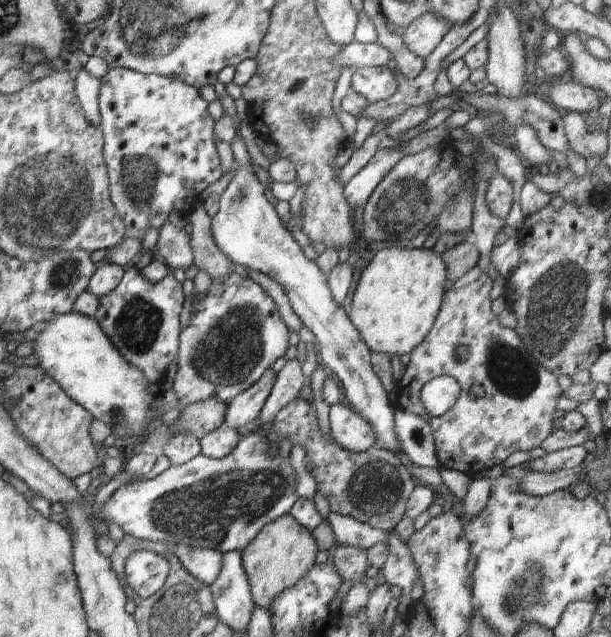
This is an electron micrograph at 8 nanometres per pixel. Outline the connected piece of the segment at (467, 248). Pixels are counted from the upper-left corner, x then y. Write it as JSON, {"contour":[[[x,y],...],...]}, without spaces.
{"contour":[[[467,240],[440,255],[447,271],[447,279],[456,281],[479,263],[480,255],[471,240]]]}

